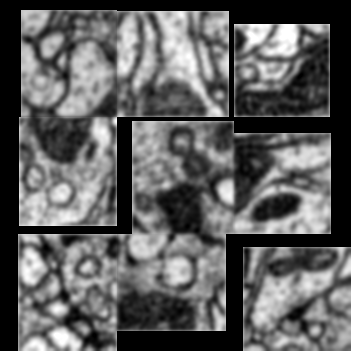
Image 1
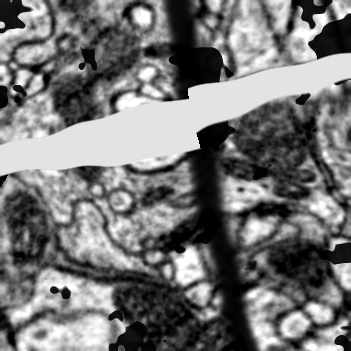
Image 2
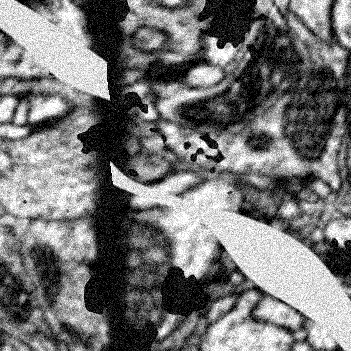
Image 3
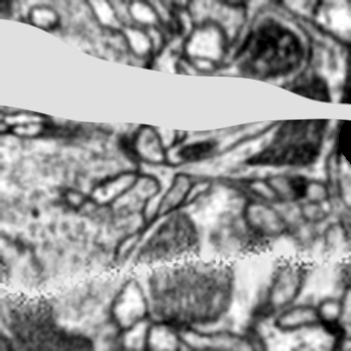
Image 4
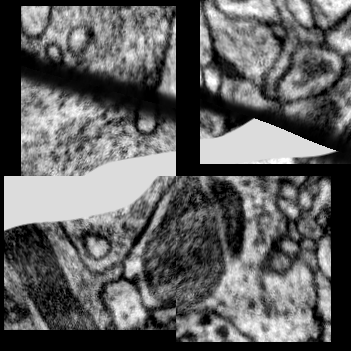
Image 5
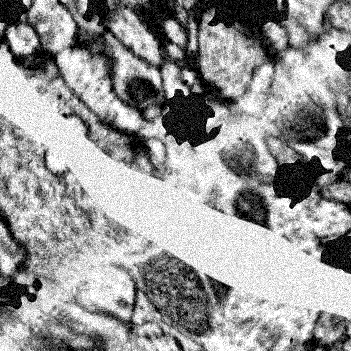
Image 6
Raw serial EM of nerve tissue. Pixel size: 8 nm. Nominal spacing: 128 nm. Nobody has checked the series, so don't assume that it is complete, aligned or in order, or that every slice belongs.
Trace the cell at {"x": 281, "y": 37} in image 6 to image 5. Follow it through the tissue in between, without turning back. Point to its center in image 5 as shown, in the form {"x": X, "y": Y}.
{"x": 300, "y": 7}

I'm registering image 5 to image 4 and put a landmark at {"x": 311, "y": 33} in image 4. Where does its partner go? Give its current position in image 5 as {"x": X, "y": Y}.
{"x": 340, "y": 47}

